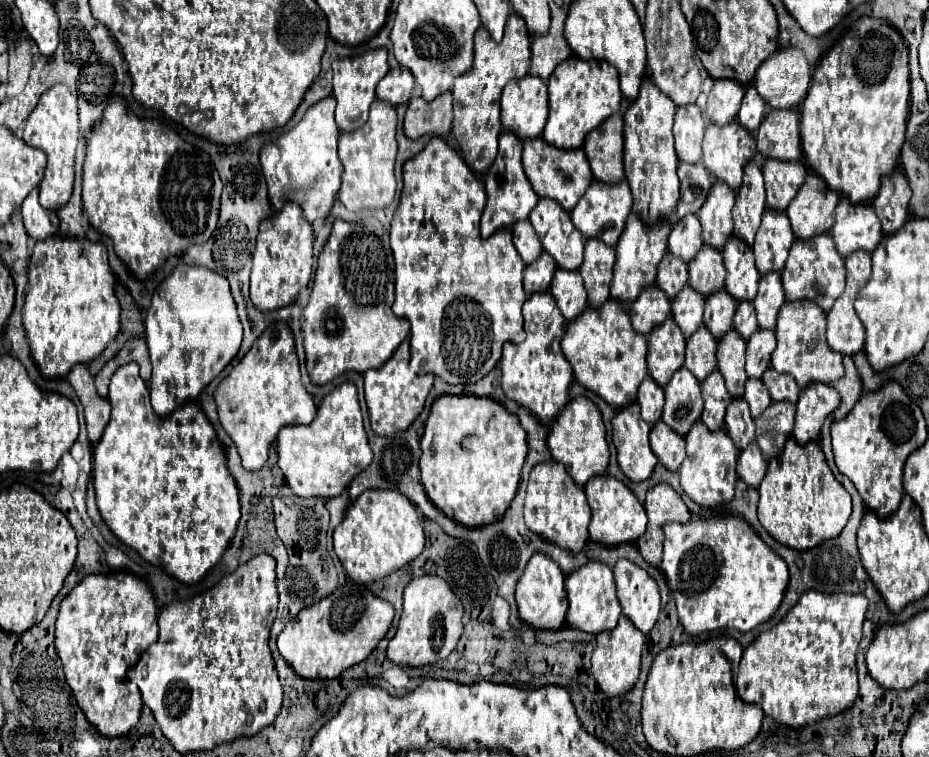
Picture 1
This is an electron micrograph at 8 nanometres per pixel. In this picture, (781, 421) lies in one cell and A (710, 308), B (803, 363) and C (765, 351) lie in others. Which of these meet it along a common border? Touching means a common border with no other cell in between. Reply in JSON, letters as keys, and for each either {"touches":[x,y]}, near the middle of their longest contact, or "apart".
{"A":"apart","B":"apart","C":"apart"}

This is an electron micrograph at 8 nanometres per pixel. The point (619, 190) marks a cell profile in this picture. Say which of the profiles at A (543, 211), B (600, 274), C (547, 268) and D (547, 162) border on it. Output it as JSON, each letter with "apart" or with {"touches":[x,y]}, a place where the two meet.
{"A":{"touches":[575,226]},"B":{"touches":[600,241]},"C":"apart","D":{"touches":[582,195]}}

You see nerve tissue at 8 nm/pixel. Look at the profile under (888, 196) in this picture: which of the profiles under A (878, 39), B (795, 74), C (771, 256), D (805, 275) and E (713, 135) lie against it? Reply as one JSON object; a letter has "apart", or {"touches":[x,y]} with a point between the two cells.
{"A":{"touches":[880,183]},"B":"apart","C":"apart","D":"apart","E":"apart"}

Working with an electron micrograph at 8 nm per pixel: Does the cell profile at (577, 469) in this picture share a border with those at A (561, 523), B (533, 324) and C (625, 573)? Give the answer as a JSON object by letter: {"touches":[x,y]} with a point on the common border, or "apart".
{"A":{"touches":[568,473]},"B":{"touches":[559,413]},"C":"apart"}

